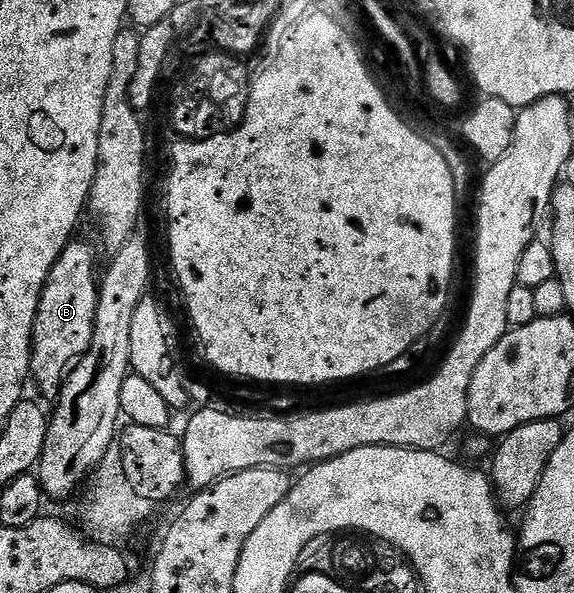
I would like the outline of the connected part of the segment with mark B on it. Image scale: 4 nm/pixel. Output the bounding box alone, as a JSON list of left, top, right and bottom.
[30,240,100,400]

